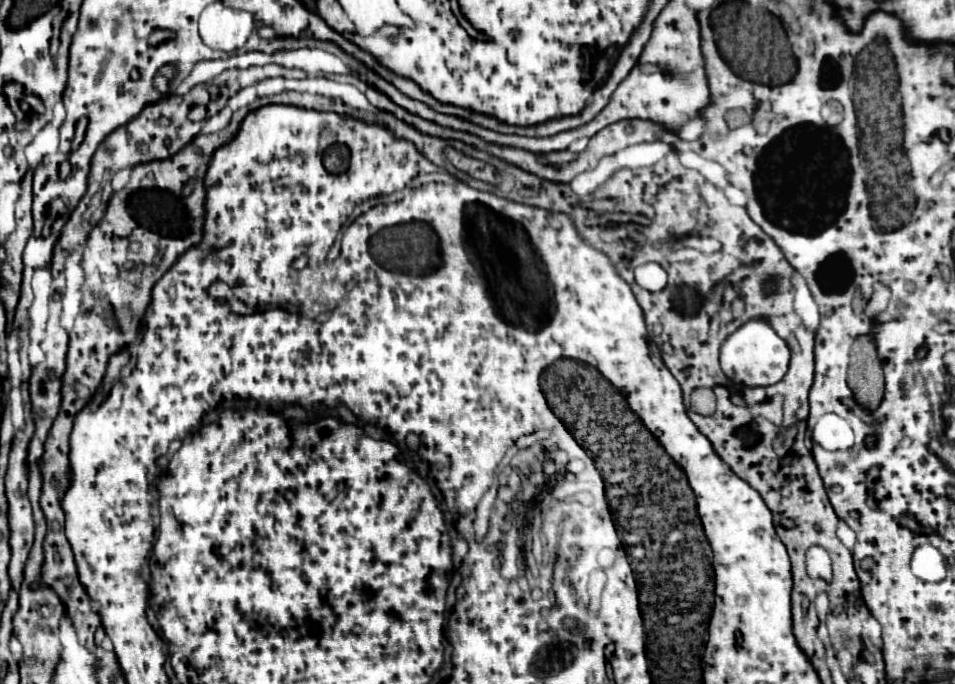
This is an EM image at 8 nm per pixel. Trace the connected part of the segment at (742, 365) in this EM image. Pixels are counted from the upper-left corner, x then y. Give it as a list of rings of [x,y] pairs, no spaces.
[[[750,320],[748,324],[740,326],[734,334],[726,338],[720,348],[720,366],[722,372],[740,386],[756,388],[756,386],[772,386],[780,382],[788,370],[790,350],[786,342],[772,330],[766,320]]]

